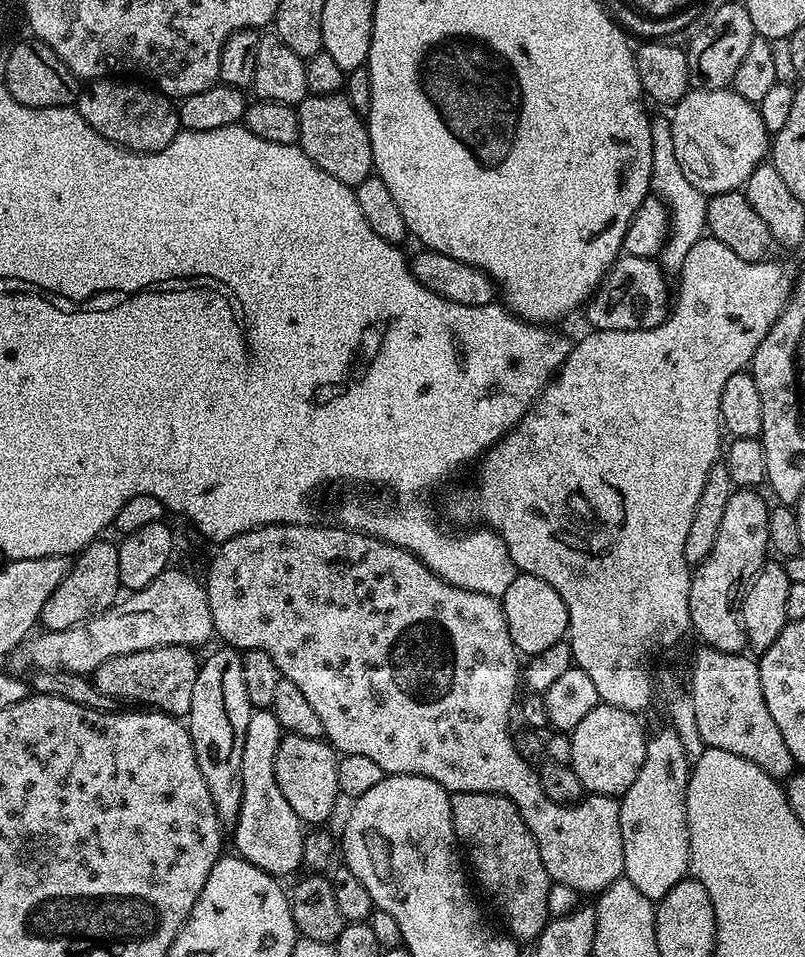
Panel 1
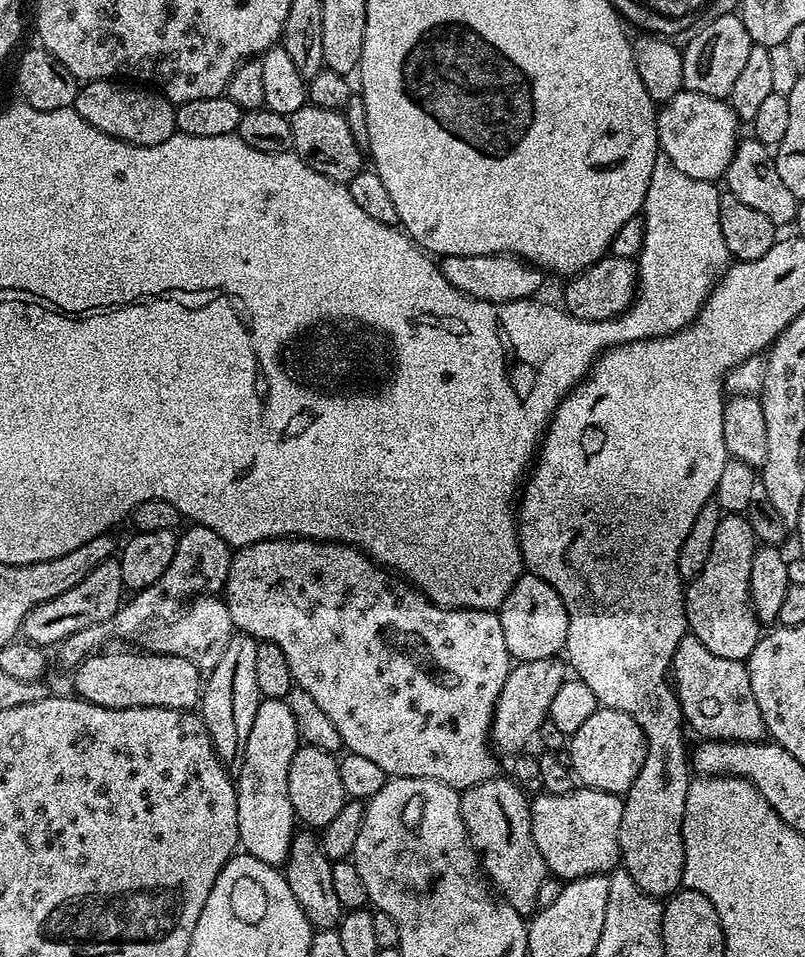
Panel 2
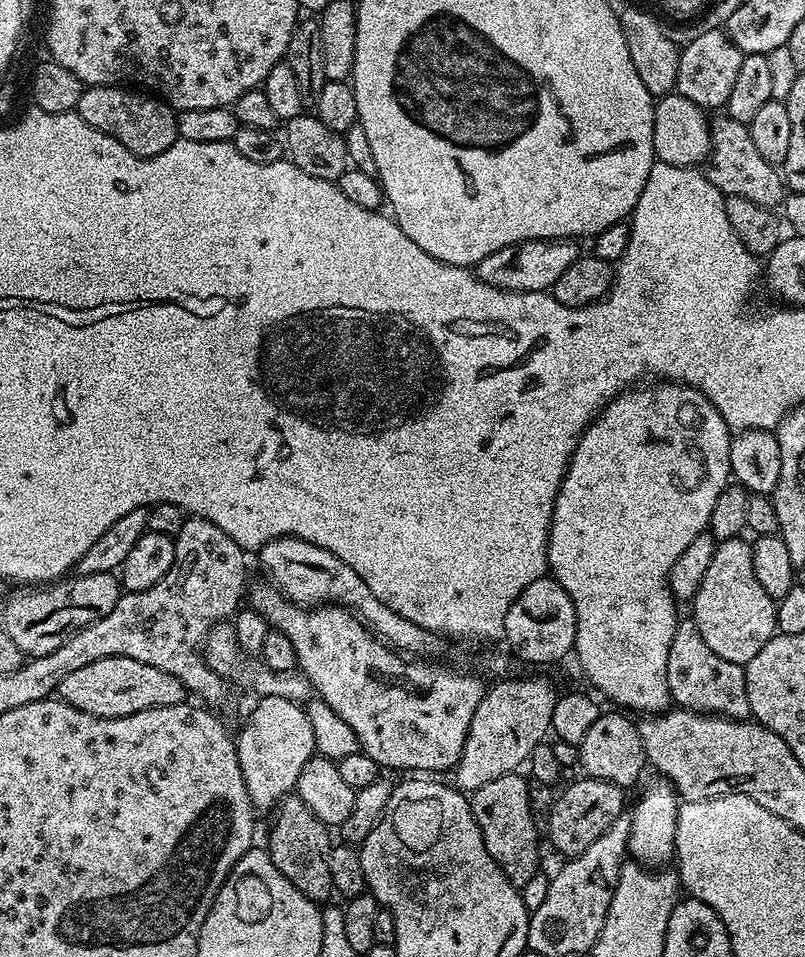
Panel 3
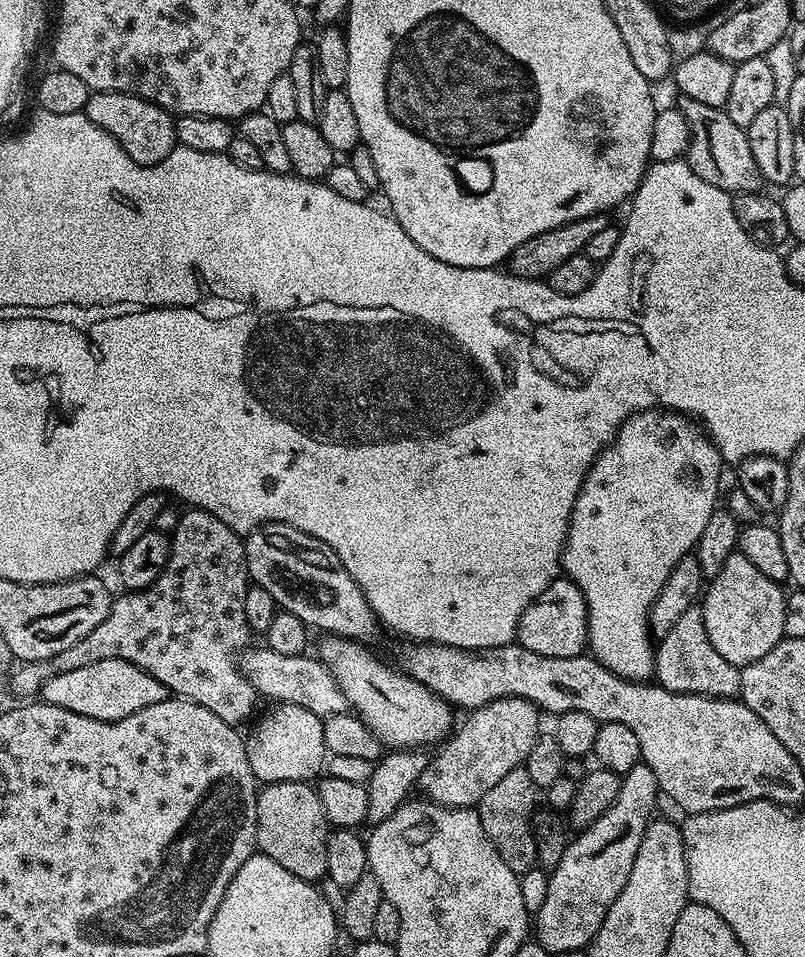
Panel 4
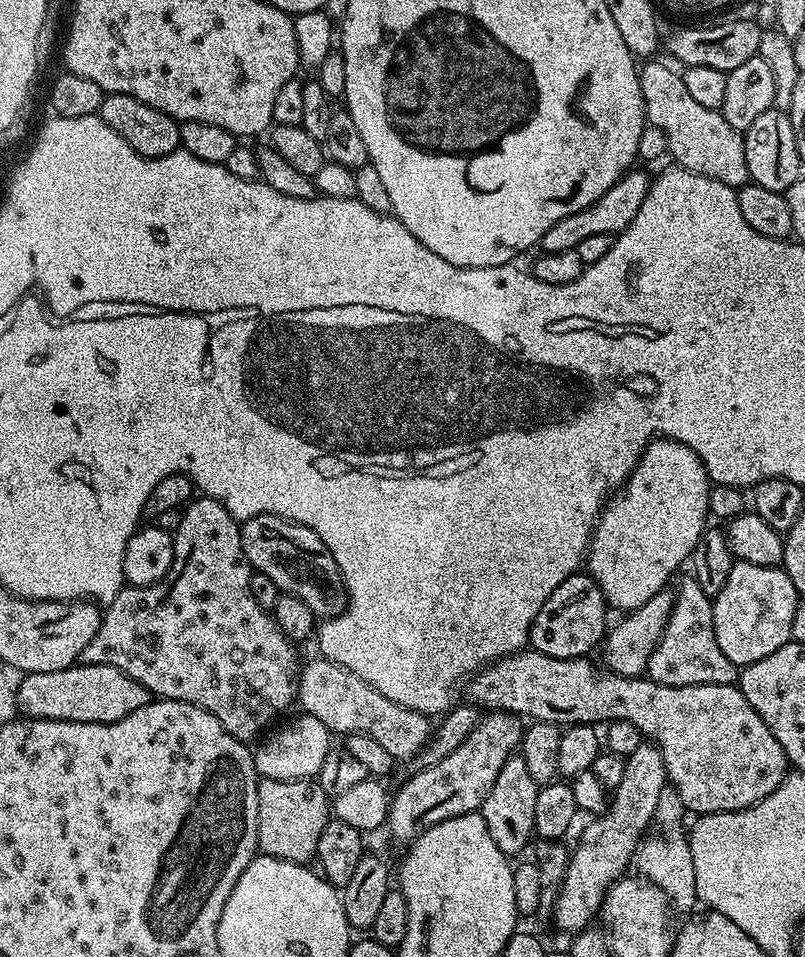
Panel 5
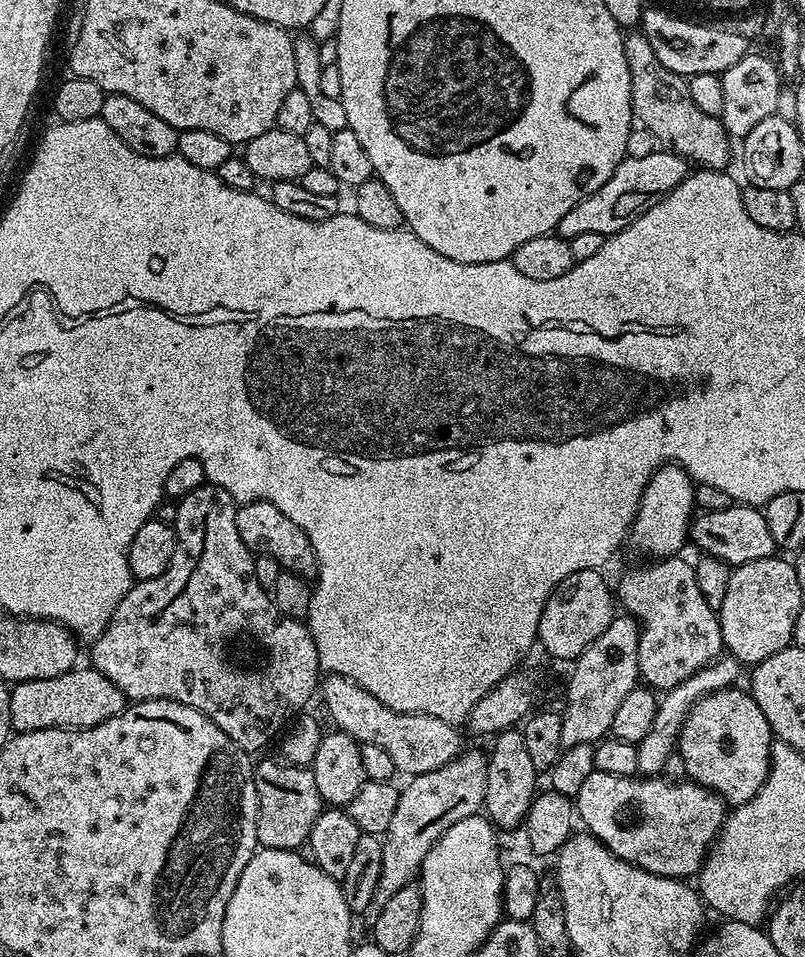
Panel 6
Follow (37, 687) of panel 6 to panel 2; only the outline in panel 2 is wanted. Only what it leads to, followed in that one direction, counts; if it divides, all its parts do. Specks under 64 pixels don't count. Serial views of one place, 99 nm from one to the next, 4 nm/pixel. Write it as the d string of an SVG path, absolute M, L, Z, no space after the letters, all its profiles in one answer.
M101 650L94 656L87 656L86 659L79 664L76 669L71 673L72 684L75 695L79 699L90 702L94 706L106 706L107 708L113 708L114 710L122 710L123 708L183 708L185 710L192 710L199 705L200 697L202 695L202 673L196 669L194 662L186 662L186 658L178 658L177 656L162 656L159 654L153 654L147 650L141 650L141 652L108 652L112 650Z

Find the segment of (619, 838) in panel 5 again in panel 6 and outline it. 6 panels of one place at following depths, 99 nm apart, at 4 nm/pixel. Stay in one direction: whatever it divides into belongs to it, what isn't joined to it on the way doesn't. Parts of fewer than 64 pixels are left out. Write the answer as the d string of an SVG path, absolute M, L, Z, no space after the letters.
M724 654L713 660L711 664L708 664L702 670L698 670L690 678L686 678L678 686L667 689L659 697L654 722L651 724L648 733L646 733L646 738L642 738L642 742L636 745L638 750L638 773L641 777L656 778L663 773L666 758L669 758L672 752L677 751L680 731L690 714L690 710L698 701L706 698L712 692L733 687L739 681L736 679L739 678L740 671L742 671L740 661Z

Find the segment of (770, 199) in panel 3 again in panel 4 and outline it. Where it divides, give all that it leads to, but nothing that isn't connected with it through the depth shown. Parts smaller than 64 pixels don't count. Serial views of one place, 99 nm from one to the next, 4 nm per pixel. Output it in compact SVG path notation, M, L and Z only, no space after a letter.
M681 99L679 103L678 111L688 123L686 162L694 170L694 174L710 182L710 186L718 186L729 194L761 191L762 177L758 170L758 162L754 162L754 154L750 150L747 131L734 126L734 122L730 122L723 108L685 99Z

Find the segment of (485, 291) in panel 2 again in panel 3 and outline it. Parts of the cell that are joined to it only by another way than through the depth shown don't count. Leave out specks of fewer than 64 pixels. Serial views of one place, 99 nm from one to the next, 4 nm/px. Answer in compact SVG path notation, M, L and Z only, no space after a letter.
M575 239L567 240L524 240L520 244L502 246L502 250L494 250L494 254L486 254L480 263L475 265L477 280L486 282L486 286L494 286L507 292L548 292L558 282L567 268L582 255Z

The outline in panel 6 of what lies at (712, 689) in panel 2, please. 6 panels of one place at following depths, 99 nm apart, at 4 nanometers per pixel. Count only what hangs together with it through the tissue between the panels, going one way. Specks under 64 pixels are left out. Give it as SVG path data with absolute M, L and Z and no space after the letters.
M677 554L648 562L645 568L632 568L614 584L614 596L619 607L635 617L640 625L638 670L640 680L653 690L667 690L678 686L725 651L717 609L711 608L706 598L702 598L702 590L698 590L696 581L696 569L682 557L683 555Z

